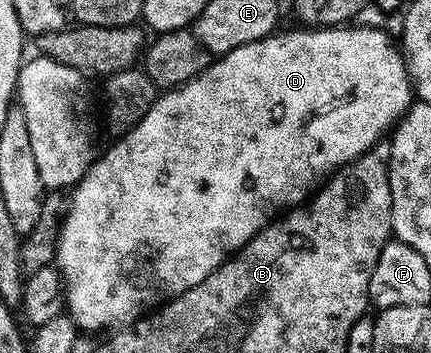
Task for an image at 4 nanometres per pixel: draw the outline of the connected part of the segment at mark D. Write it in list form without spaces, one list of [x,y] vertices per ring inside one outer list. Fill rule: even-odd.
[[[296,27],[293,33],[280,33],[281,31],[273,32],[267,37],[263,37],[260,41],[254,43],[246,43],[242,47],[234,47],[234,51],[217,56],[212,64],[206,67],[206,71],[202,71],[194,79],[190,79],[185,85],[180,85],[177,89],[169,89],[161,92],[155,103],[150,107],[150,111],[146,111],[146,115],[142,115],[142,119],[129,133],[123,134],[108,150],[101,152],[93,161],[88,173],[79,183],[71,190],[70,200],[66,205],[66,212],[63,214],[62,220],[59,222],[58,228],[60,237],[56,241],[56,260],[55,268],[60,271],[60,278],[64,281],[64,291],[66,294],[66,313],[71,317],[77,330],[87,331],[89,334],[96,335],[99,329],[108,329],[107,331],[116,331],[121,327],[127,327],[133,321],[139,321],[141,317],[153,312],[157,307],[169,302],[177,293],[185,293],[190,287],[194,287],[198,283],[202,283],[202,279],[206,279],[206,275],[210,275],[218,268],[222,262],[227,261],[232,254],[237,253],[250,238],[258,235],[267,225],[272,224],[277,220],[278,214],[281,211],[291,211],[301,203],[307,202],[310,197],[308,188],[312,191],[319,190],[337,171],[349,165],[350,162],[360,158],[364,153],[375,150],[376,146],[381,144],[384,132],[387,134],[399,122],[400,118],[408,112],[414,101],[414,90],[412,82],[408,75],[408,66],[404,64],[404,54],[396,45],[387,37],[383,28],[361,28],[353,27]]]

